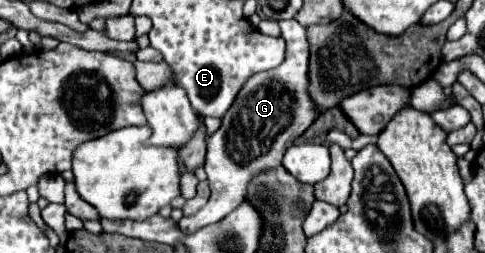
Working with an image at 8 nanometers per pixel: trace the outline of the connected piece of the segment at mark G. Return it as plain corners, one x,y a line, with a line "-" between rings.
280,20
282,38
286,42
286,60
268,72
254,74
234,104
222,118
222,126
208,140
204,170
210,178
210,200
192,216
184,216
178,226
184,234
192,234
226,218
238,204
244,202
248,182
266,168
282,164
284,152
300,138
318,118
318,110
308,96
308,40
306,28
296,20

